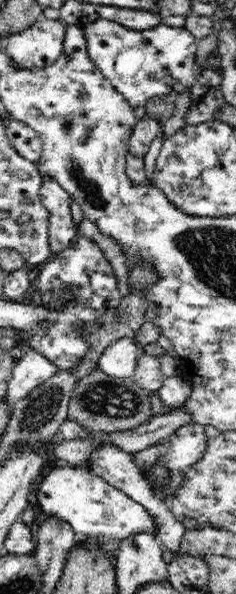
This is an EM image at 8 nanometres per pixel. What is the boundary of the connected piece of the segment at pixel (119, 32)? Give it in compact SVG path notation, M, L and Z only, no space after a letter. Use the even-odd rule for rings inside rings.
M99 19L85 25L84 37L87 54L95 66L108 79L130 106L145 107L153 97L172 97L190 91L196 84L195 55L197 40L184 27L167 27L159 24L154 29L132 31L109 19Z

